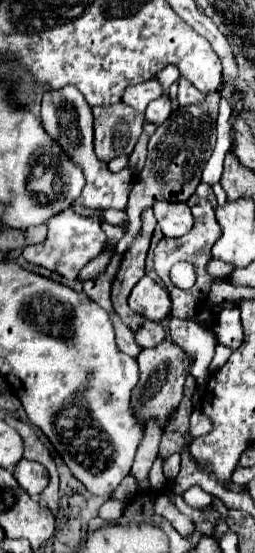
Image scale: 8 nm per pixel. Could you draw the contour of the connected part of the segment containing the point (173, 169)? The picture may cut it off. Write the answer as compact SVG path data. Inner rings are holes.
M208 94L206 100L198 106L186 106L174 110L166 122L162 122L154 136L148 142L148 158L138 174L138 182L130 192L130 202L126 212L130 218L140 216L144 206L152 206L154 200L170 200L170 202L186 202L200 184L200 174L204 164L208 162L214 142L216 142L216 116L218 116L218 100L220 94ZM192 176L192 182L186 180Z

